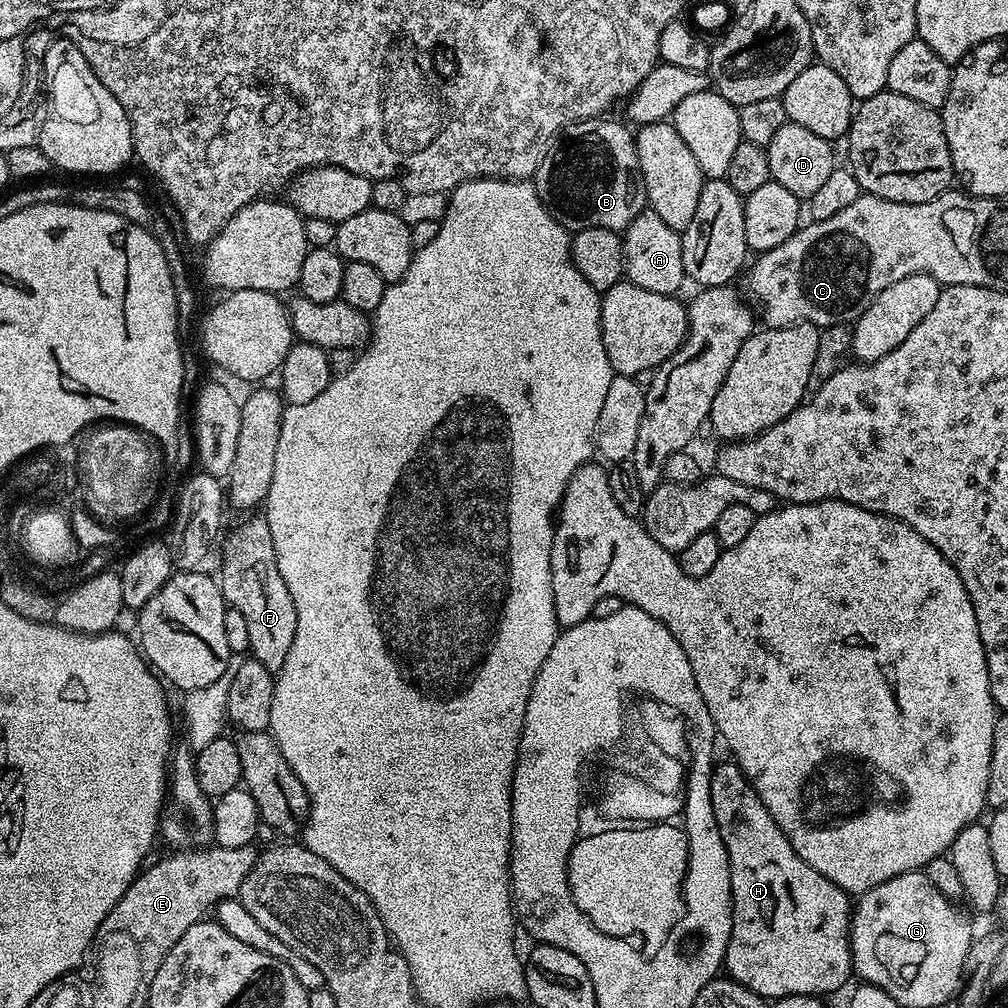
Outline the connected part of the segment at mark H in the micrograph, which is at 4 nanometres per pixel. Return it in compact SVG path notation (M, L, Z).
M734 762L727 763L717 763L713 767L712 781L710 782L710 802L714 810L714 818L720 827L720 837L726 846L728 865L730 866L730 886L732 887L732 929L730 930L730 942L726 946L726 954L724 955L724 968L727 975L765 998L779 998L790 995L820 998L824 996L823 992L836 992L847 982L848 976L853 975L852 947L848 944L848 925L852 918L853 909L849 893L842 891L837 884L830 882L822 874L818 874L818 870L814 870L814 866L810 866L806 862L802 862L802 858L798 858L798 854L790 846L786 834L782 834L782 830L774 822L770 810L766 810L762 798L758 798L758 794L752 789L748 779L744 777L740 767Z

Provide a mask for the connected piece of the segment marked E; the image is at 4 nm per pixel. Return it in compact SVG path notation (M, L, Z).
M247 844L241 848L212 846L205 850L197 846L173 851L168 854L172 856L162 857L157 864L149 863L105 919L112 928L122 928L120 916L138 916L138 934L148 936L150 966L162 958L162 950L171 950L174 942L178 942L190 926L205 919L221 900L239 897L246 874L250 874L256 864L258 852L254 849L252 844Z

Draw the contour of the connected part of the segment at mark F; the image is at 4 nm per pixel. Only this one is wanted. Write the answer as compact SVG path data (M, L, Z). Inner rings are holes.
M267 515L249 516L252 517L242 521L228 537L223 537L224 557L220 560L218 583L225 605L239 610L246 621L246 630L250 633L248 652L251 659L262 662L266 670L275 674L280 671L282 662L286 662L286 654L290 654L296 629L296 611L290 590L286 590L286 582L282 582L282 574L278 570Z

